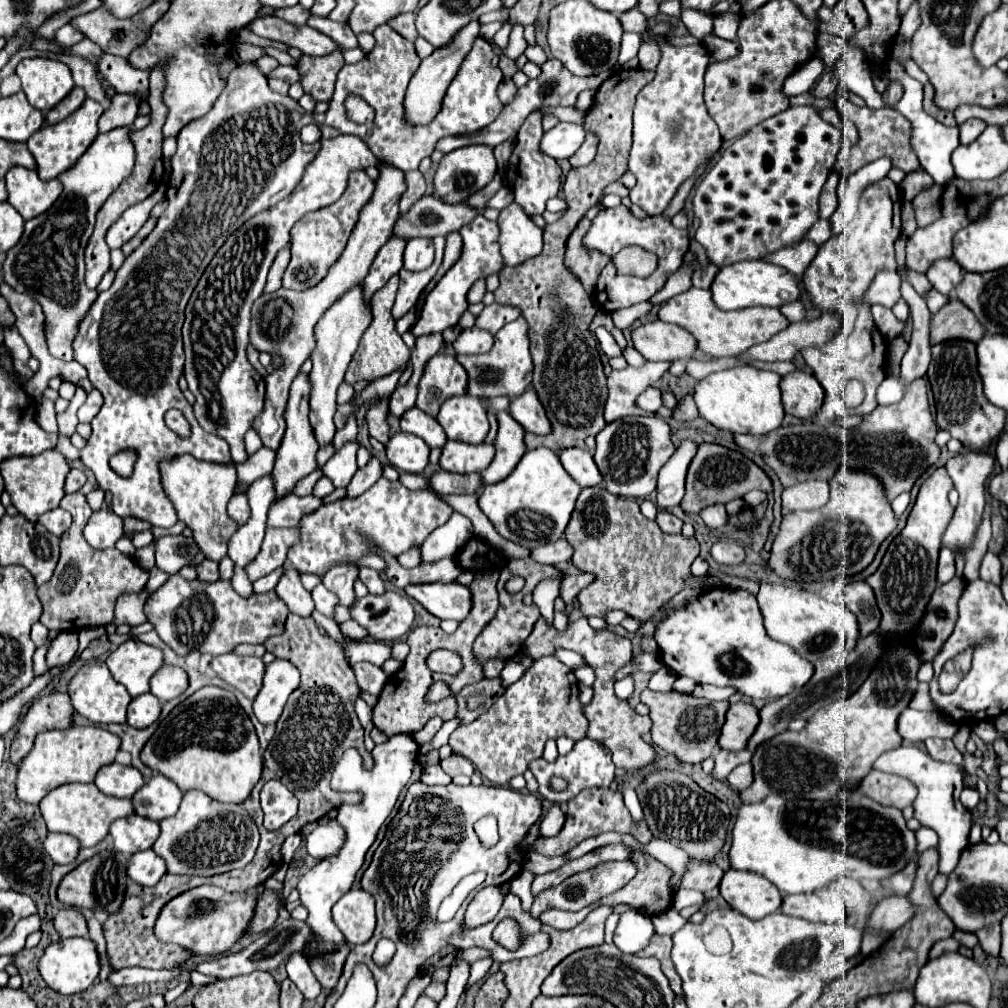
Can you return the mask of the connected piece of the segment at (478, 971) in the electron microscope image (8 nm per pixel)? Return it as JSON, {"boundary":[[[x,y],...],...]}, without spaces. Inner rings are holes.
{"boundary":[[[479,960],[479,962],[475,962],[473,966],[471,966],[471,974],[469,974],[469,980],[467,980],[467,990],[475,984],[475,982],[479,982],[481,978],[485,978],[485,974],[487,974],[487,970],[491,968],[491,964],[493,964],[493,960]]]}

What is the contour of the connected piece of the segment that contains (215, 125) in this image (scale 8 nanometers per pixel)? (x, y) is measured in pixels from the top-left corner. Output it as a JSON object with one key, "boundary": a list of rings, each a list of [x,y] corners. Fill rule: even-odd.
{"boundary":[[[239,64],[239,66],[229,74],[227,86],[225,86],[223,94],[219,96],[219,100],[215,102],[215,106],[211,108],[211,112],[207,112],[205,116],[201,116],[201,118],[197,118],[197,120],[193,120],[193,122],[189,122],[189,124],[179,132],[179,136],[177,136],[177,152],[175,152],[175,156],[173,156],[173,160],[171,160],[171,162],[173,162],[173,172],[171,172],[169,190],[167,190],[167,202],[169,202],[169,206],[167,206],[167,210],[161,214],[161,218],[157,220],[155,230],[143,240],[143,244],[141,244],[131,256],[125,258],[123,266],[121,266],[121,268],[117,270],[117,274],[115,274],[115,280],[113,280],[111,288],[109,288],[107,292],[99,292],[97,300],[91,304],[89,312],[85,314],[85,318],[83,318],[83,320],[79,322],[79,326],[77,326],[77,336],[75,336],[75,340],[73,340],[75,358],[77,358],[77,362],[79,362],[81,366],[85,366],[85,370],[89,372],[89,380],[93,382],[93,386],[95,386],[95,388],[103,394],[103,398],[105,398],[103,408],[99,410],[99,414],[97,414],[97,416],[93,418],[93,422],[91,422],[93,432],[91,432],[91,438],[87,440],[87,446],[81,450],[81,462],[83,462],[89,470],[93,470],[93,474],[97,476],[99,488],[113,494],[113,512],[115,512],[117,516],[121,516],[121,518],[139,518],[139,520],[145,520],[145,522],[149,522],[149,524],[163,526],[163,528],[169,528],[169,526],[173,526],[173,524],[177,522],[175,506],[171,504],[171,500],[167,498],[167,494],[165,494],[165,490],[163,490],[163,486],[161,486],[161,472],[159,472],[159,466],[161,466],[163,462],[169,462],[169,460],[173,460],[173,458],[177,458],[177,456],[183,456],[183,454],[191,454],[191,456],[197,458],[197,460],[205,460],[205,462],[213,462],[213,464],[231,464],[231,462],[233,462],[227,442],[225,442],[223,438],[215,436],[215,434],[205,432],[205,430],[199,426],[199,422],[195,420],[195,414],[193,414],[193,406],[185,400],[183,392],[181,392],[179,386],[177,386],[177,380],[179,380],[179,376],[181,376],[181,372],[183,372],[183,360],[185,360],[185,356],[183,356],[183,338],[181,338],[181,328],[183,328],[183,320],[185,320],[185,306],[187,306],[187,302],[189,302],[189,298],[191,298],[191,294],[193,294],[193,290],[195,290],[195,286],[197,286],[197,282],[199,282],[199,278],[201,278],[201,274],[205,272],[207,264],[213,260],[215,252],[225,244],[225,240],[227,240],[237,228],[241,228],[249,218],[253,218],[253,216],[259,214],[259,212],[265,212],[265,210],[273,208],[279,200],[287,198],[287,196],[297,188],[299,180],[303,178],[305,168],[311,164],[311,160],[315,160],[317,152],[321,150],[321,142],[303,144],[303,142],[299,140],[301,128],[303,128],[305,124],[313,124],[313,122],[315,122],[315,120],[313,120],[313,114],[307,114],[293,98],[275,94],[275,92],[267,86],[267,78],[255,68],[255,64]],[[119,294],[123,294],[123,300],[121,300],[121,302],[127,302],[127,306],[123,306],[123,308],[119,308],[119,300],[117,300]],[[169,408],[179,408],[179,410],[185,414],[185,418],[189,420],[193,432],[191,432],[191,436],[189,436],[187,440],[185,440],[185,438],[179,438],[173,430],[167,428],[163,416],[165,416],[165,412],[167,412]],[[127,448],[131,448],[131,450],[137,452],[137,462],[135,462],[133,476],[123,478],[123,476],[115,474],[115,472],[109,468],[109,458],[111,458],[113,454],[121,452],[121,450],[127,450]]]}

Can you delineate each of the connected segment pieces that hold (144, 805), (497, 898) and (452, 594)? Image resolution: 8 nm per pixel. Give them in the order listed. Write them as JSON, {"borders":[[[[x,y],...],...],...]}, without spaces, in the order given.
{"borders":[[[[155,774],[149,784],[135,792],[133,806],[139,816],[159,822],[177,814],[181,798],[183,792],[169,778],[165,778],[163,774]]],[[[503,886],[481,888],[465,912],[465,926],[475,928],[475,926],[481,926],[481,924],[493,920],[497,916],[497,912],[501,910],[505,896],[507,894],[503,892]]],[[[459,582],[415,584],[411,588],[405,588],[405,592],[441,620],[465,620],[473,606],[471,590],[467,586],[461,586]]]]}

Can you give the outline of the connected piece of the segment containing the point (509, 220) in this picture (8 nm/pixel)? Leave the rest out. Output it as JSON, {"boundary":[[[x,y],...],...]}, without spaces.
{"boundary":[[[511,202],[499,214],[499,244],[507,266],[519,266],[529,258],[535,258],[543,250],[543,230],[535,226],[531,216],[517,204]]]}

